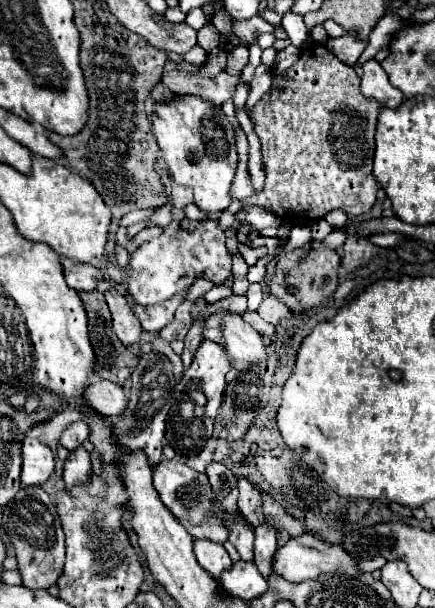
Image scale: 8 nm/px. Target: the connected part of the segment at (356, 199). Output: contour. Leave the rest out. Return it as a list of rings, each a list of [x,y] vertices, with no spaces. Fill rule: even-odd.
[[[308,43],[302,47],[298,63],[288,71],[288,85],[280,93],[276,81],[272,87],[272,103],[256,103],[252,109],[254,131],[262,143],[262,165],[266,173],[266,185],[260,195],[250,195],[246,205],[258,205],[290,225],[306,225],[308,221],[322,219],[334,209],[344,209],[348,217],[364,215],[376,203],[378,181],[372,175],[374,157],[374,131],[380,103],[362,95],[360,77],[352,65],[342,63],[324,45]]]

